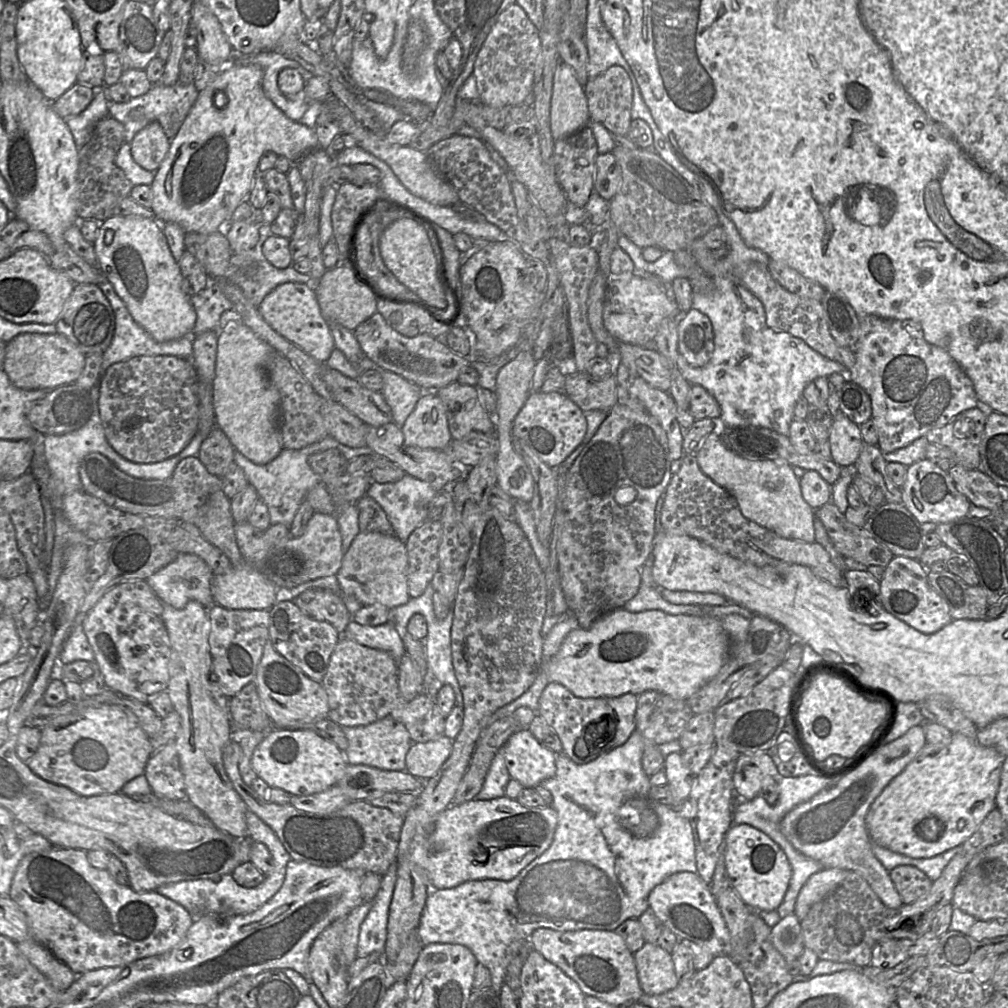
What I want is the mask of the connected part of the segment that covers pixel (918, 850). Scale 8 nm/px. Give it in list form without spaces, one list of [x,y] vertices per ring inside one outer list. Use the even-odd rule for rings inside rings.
[[[953,733],[952,740],[946,745],[926,743],[870,806],[866,827],[871,840],[912,858],[931,858],[962,844],[996,807],[996,794],[1005,757],[995,748],[982,746],[977,740],[971,740],[961,733]]]

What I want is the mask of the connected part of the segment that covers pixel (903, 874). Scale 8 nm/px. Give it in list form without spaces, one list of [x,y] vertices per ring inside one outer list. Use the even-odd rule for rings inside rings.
[[[900,865],[889,871],[903,904],[911,904],[928,893],[933,882],[920,869],[911,865]]]

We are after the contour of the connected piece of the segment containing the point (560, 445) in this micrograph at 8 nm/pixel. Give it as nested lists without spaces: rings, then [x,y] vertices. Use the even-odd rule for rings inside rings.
[[[533,392],[512,424],[512,436],[528,446],[549,467],[561,465],[580,445],[587,431],[585,413],[566,394]]]

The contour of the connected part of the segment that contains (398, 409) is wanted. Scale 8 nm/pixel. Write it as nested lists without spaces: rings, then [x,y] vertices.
[[[382,370],[381,373],[383,387],[380,392],[391,409],[394,423],[401,427],[424,390],[393,372]]]

